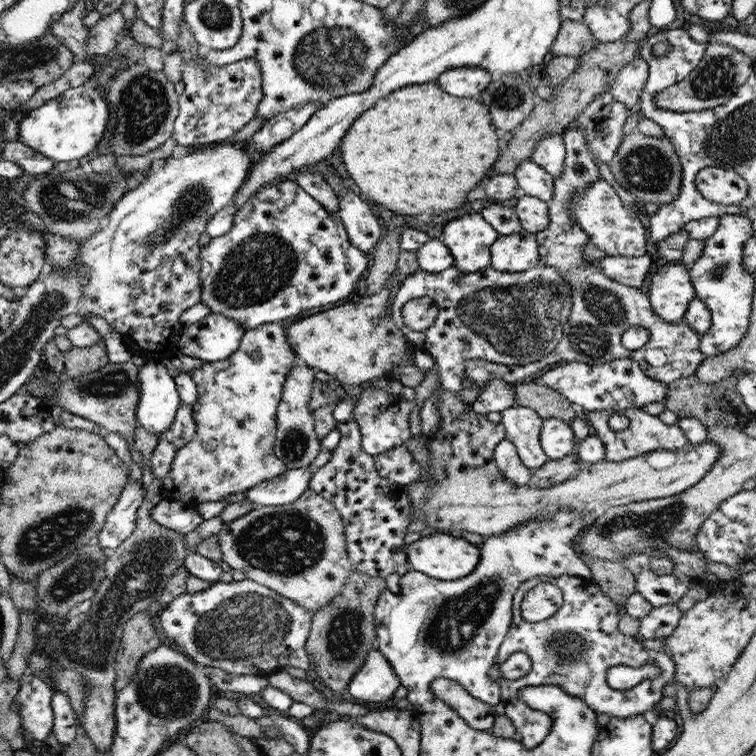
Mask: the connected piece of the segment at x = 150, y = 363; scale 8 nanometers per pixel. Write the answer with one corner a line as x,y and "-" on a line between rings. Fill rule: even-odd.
150,359
140,367
140,381
138,423
159,439
165,430
171,429
181,402
175,379
166,371
162,360

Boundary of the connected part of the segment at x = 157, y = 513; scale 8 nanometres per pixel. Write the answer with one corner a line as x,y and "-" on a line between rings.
164,498
151,508
151,514
155,521
162,526
185,535
196,530
196,527
205,521
196,506
178,501
168,501

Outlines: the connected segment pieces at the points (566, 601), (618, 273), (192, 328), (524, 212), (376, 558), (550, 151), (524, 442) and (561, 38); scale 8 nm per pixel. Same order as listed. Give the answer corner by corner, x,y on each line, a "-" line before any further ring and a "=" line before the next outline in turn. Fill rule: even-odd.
560,575
534,576
528,578
513,594
513,621
508,634
497,651
496,662
502,664
514,652
528,654
532,666
525,676
514,680
501,679
500,694
506,705
507,718
512,720
517,732
522,734
521,744
526,750
536,748
548,736
552,729
552,717
528,707
521,694
532,686
552,685
563,693
580,698
590,710
597,714
606,714
611,718
630,718
642,716
645,712
656,711
656,706
664,699
663,689
676,683
675,660
662,652
648,649
642,645
638,636
622,634
619,629
619,610
612,598
604,595
592,576
-
539,583
558,586
563,592
563,605
550,619
540,622
528,622
522,618
521,602
524,595
-
649,662
655,662
662,674
660,678
644,679
640,684
627,689
615,690
607,684
607,673
613,666
631,666
640,668
=
652,250
637,258
608,255
598,260
598,267
608,279
639,289
648,280
648,274
652,274
654,260
658,258
=
211,312
196,324
185,326
178,344
180,352
186,356
218,362
239,350
245,333
238,321
=
520,195
515,212
523,230
536,234
546,230
550,224
549,209
543,200
534,196
=
343,398
338,400
335,405
333,416
336,419
336,428
341,433
341,437
337,447
331,452
330,460
312,473
309,487
332,502
336,510
341,514
345,528
348,558
352,562
354,570
367,574
369,577
386,578
395,572
402,576
410,570
410,566
407,562
406,550
402,551
398,548
402,546
406,533
414,527
411,502
407,495
406,486
400,487
396,483
382,479
378,475
373,455
364,452
361,445
361,430
353,417
354,407
355,402
350,399
343,400
=
550,133
541,136
532,153
532,160
549,172
556,180
564,170
565,140
562,134
=
514,404
501,412
501,423
524,466
533,470
549,461
539,441
543,418
535,410
=
563,20
558,36
552,43
550,56
575,56
588,52
599,43
589,29
580,21

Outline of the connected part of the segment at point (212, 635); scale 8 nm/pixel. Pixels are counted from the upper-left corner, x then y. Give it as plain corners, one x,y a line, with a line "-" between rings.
249,578
232,582
215,581
205,590
179,595
167,606
157,608
156,611
157,626
162,629
162,634
172,638
174,646
178,646
184,654
205,668
216,667
236,675
258,677
267,677
274,674
274,671
285,670
286,666
313,670
313,658
306,649
312,614
292,599

